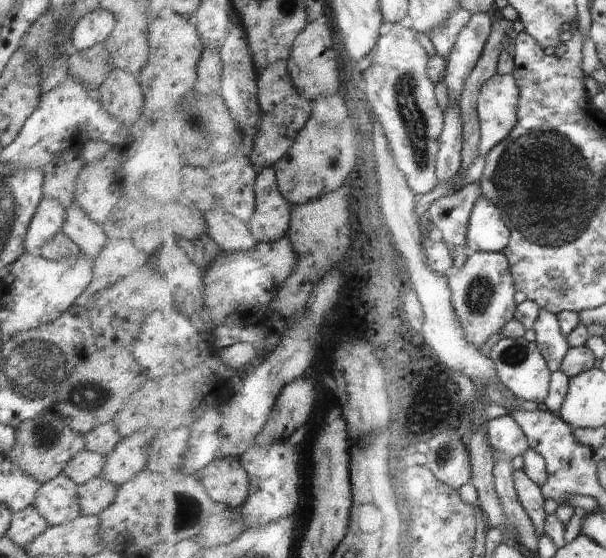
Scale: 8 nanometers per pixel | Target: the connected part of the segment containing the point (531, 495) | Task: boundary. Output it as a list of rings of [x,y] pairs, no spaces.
[[[525,469],[515,471],[514,477],[521,502],[534,520],[538,533],[540,536],[546,534],[546,517],[548,515],[544,509],[546,498],[543,493],[543,486],[534,482]]]

